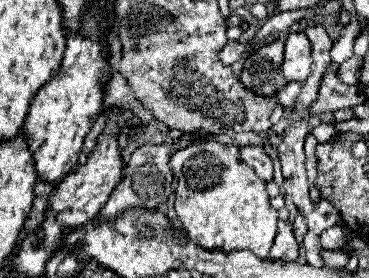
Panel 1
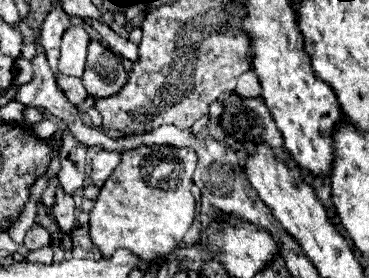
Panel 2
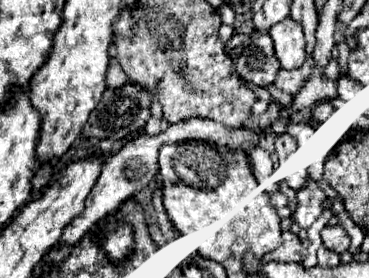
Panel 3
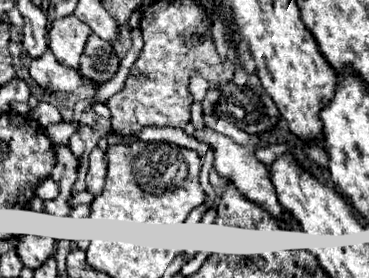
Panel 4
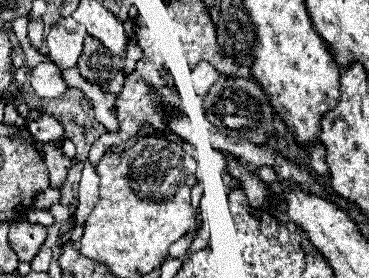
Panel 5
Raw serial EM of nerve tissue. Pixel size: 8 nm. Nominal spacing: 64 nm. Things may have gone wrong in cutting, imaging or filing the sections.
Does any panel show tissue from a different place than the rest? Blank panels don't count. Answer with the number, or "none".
none

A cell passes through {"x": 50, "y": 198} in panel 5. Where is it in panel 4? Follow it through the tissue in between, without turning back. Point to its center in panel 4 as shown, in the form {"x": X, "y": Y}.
{"x": 48, "y": 189}

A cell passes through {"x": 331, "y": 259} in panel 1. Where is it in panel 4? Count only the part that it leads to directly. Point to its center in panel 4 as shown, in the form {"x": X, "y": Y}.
{"x": 47, "y": 273}

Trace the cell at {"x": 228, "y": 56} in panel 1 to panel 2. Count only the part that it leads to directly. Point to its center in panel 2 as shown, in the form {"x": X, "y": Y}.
{"x": 125, "y": 49}

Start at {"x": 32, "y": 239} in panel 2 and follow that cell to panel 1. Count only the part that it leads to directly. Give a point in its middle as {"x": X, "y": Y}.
{"x": 333, "y": 239}

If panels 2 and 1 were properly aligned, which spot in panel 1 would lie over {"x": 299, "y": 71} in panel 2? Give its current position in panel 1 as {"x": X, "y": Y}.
{"x": 70, "y": 71}

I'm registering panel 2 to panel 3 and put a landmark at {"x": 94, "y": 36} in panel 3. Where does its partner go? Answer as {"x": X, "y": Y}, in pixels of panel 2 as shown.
{"x": 264, "y": 43}

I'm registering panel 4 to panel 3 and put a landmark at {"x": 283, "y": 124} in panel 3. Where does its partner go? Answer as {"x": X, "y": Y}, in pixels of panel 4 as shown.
{"x": 76, "y": 124}

